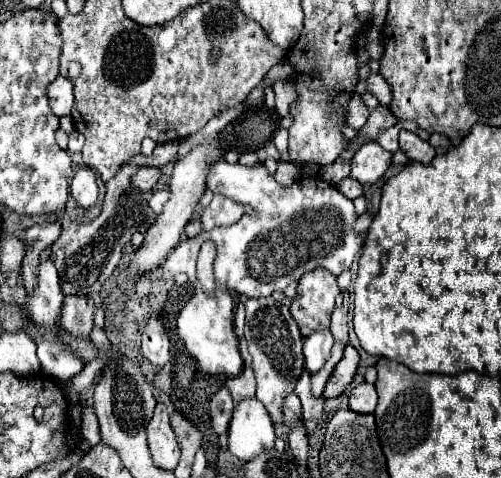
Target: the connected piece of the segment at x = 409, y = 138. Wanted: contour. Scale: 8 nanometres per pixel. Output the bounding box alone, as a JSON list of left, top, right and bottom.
[399,129,435,165]

